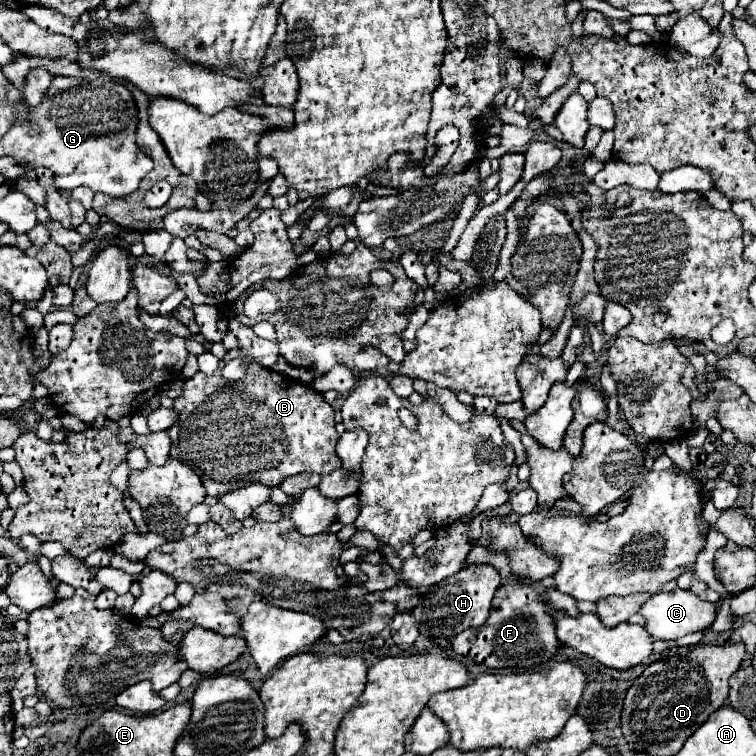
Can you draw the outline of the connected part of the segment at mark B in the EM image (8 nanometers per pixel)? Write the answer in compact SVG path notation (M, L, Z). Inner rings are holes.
M257 363L247 365L245 377L237 381L229 381L221 371L219 373L208 377L198 371L193 379L185 383L183 397L175 399L179 421L175 421L175 425L167 431L173 441L171 457L195 469L211 497L225 495L227 491L235 491L251 483L275 487L291 475L327 475L341 467L339 457L335 455L335 441L339 439L335 431L335 411L311 385L299 383Z

